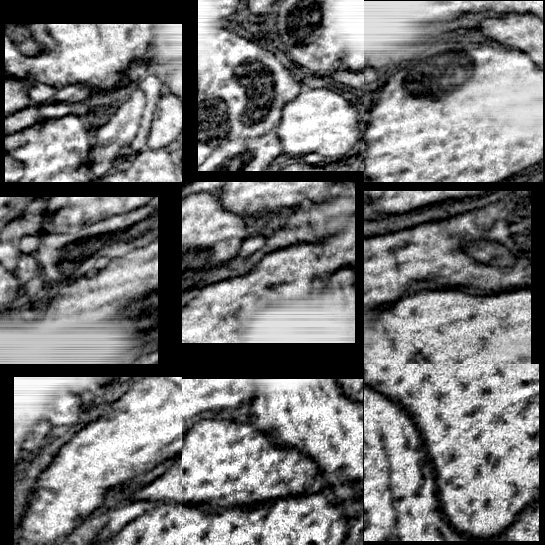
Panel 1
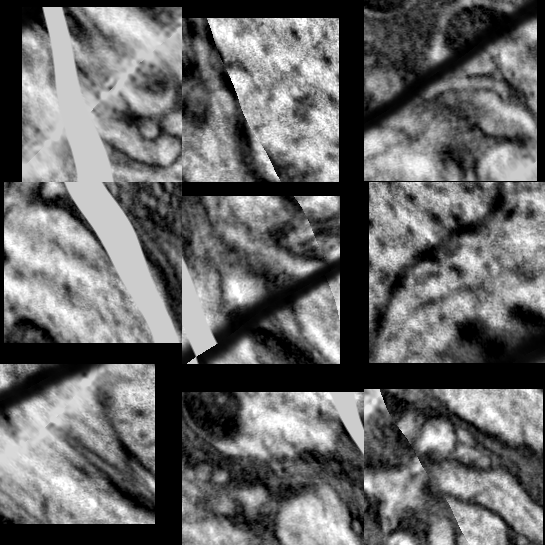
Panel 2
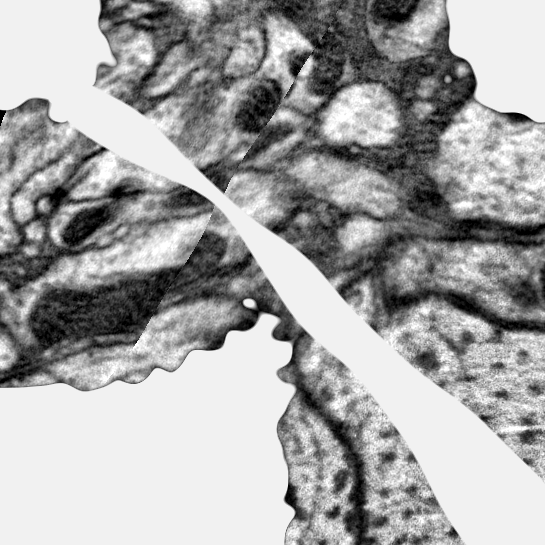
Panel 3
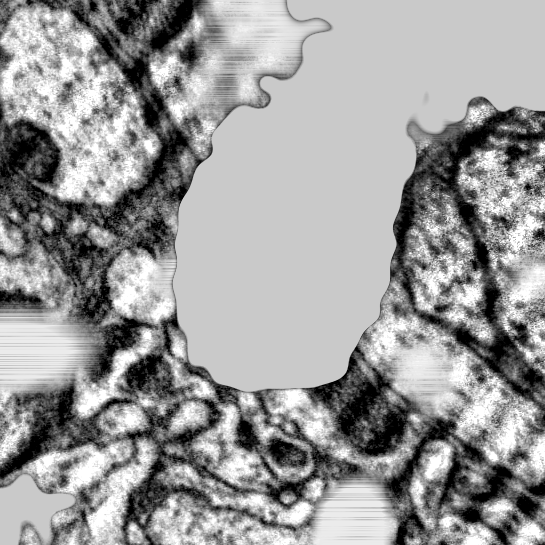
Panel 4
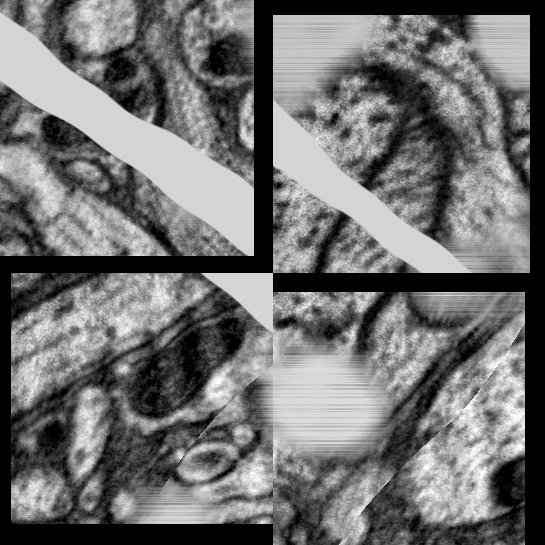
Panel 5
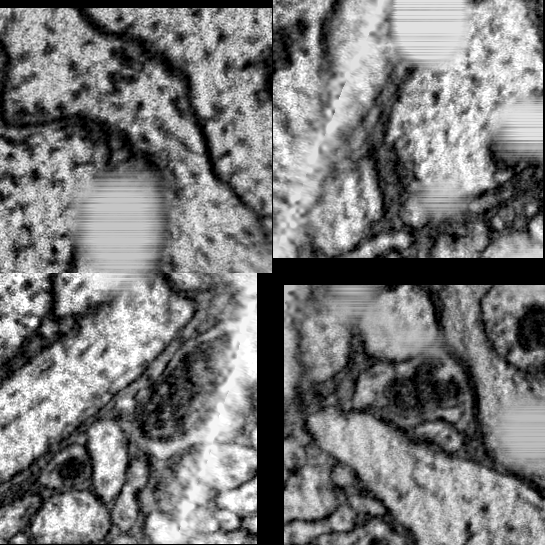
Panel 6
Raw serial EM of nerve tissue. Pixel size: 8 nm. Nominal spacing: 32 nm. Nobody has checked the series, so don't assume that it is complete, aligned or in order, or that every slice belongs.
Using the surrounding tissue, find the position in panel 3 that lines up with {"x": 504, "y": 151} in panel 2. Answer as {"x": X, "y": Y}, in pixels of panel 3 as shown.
{"x": 148, "y": 58}

